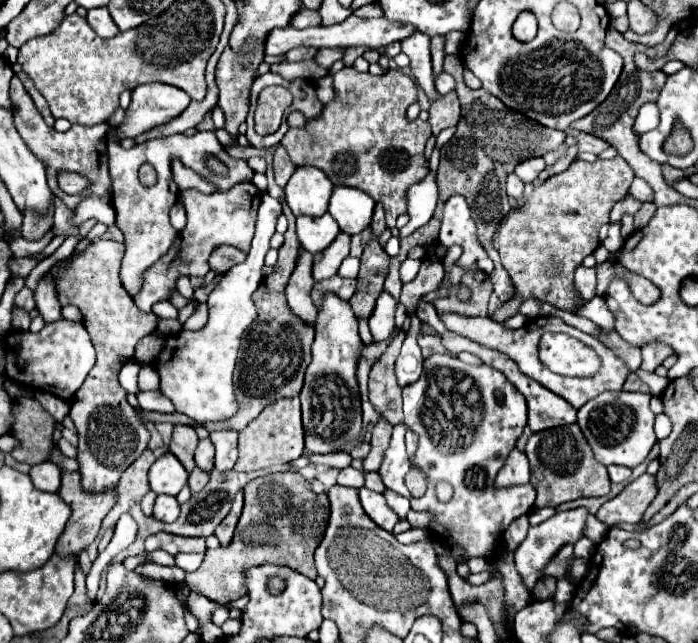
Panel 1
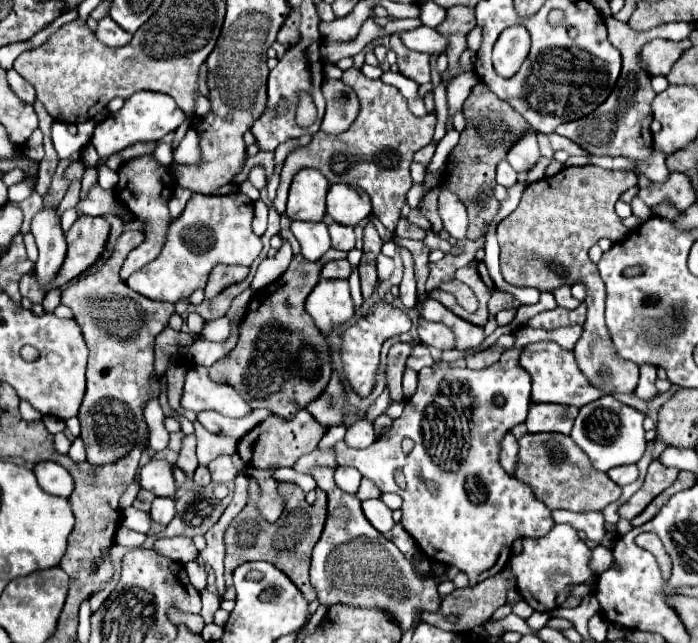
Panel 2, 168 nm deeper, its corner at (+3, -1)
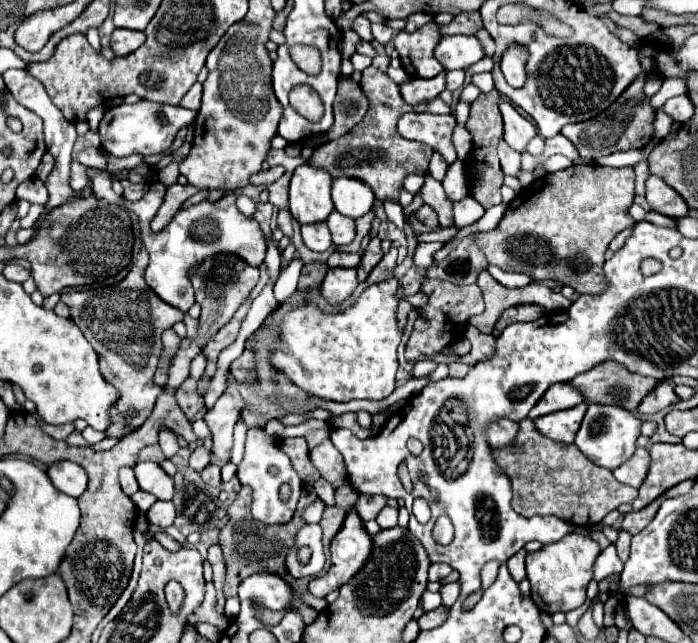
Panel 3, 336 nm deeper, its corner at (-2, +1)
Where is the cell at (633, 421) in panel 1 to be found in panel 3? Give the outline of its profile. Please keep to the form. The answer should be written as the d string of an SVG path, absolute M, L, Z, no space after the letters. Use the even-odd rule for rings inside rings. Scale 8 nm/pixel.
M589 405L585 419L581 423L581 429L577 431L575 445L595 465L613 471L621 463L625 463L637 449L639 429L641 429L641 419L635 417L631 411L625 411L625 409L613 407L613 405Z

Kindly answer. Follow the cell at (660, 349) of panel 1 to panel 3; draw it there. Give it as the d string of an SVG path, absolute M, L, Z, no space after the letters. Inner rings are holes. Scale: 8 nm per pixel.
M659 381L655 391L651 391L643 401L641 405L637 407L637 411L641 415L653 415L653 413L659 413L661 409L667 409L671 405L675 405L677 401L681 401L675 391L673 391L673 385L669 381Z

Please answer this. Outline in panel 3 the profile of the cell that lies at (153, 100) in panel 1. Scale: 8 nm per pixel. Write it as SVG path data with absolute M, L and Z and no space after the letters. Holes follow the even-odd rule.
M139 101L135 105L117 105L117 107L109 107L105 117L99 123L99 135L101 135L101 145L107 153L115 155L115 157L127 157L133 153L139 155L155 155L155 153L165 153L177 131L185 125L191 125L195 119L195 111L183 109L183 107L173 107L173 105L161 105L161 103L153 103L153 101Z

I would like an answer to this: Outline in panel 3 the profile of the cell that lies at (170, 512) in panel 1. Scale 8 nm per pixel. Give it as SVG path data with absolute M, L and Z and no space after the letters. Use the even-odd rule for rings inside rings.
M155 501L153 507L147 511L147 521L161 529L173 525L173 519L175 519L175 507L171 501Z

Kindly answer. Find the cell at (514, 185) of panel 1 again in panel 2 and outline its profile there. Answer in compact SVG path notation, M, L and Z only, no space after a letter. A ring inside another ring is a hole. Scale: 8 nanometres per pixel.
M502 161L502 163L498 165L496 181L498 181L498 185L504 185L504 187L512 187L512 185L516 185L518 175L516 175L516 171L512 171L512 167L508 165L508 161Z

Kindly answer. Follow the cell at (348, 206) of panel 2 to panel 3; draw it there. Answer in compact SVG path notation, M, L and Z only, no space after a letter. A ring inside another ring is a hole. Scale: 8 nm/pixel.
M351 177L333 179L331 195L333 195L335 209L341 215L347 215L351 219L357 219L357 217L369 213L373 207L373 201L375 201L375 195L369 189L369 185L357 181L357 179L351 179Z

